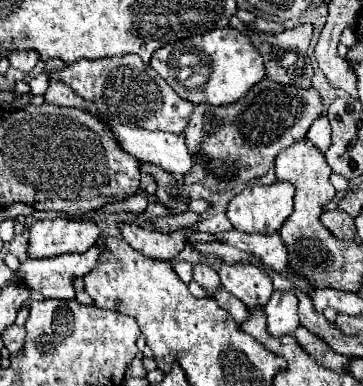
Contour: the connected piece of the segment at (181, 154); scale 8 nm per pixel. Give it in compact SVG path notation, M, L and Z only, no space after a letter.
M100 120L100 122L108 126L120 148L130 156L134 156L138 162L180 174L186 174L192 168L192 158L188 154L182 134L148 132L144 128L130 128L124 124L116 124L114 120Z

